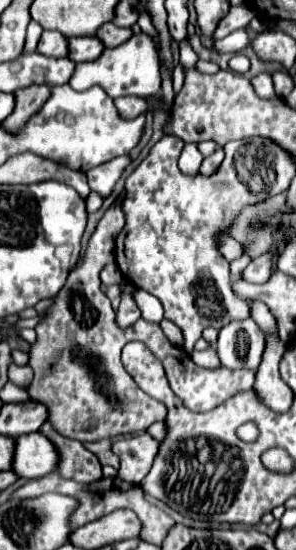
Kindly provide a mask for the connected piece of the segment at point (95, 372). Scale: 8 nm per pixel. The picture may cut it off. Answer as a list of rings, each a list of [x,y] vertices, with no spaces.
[[[111,205],[103,219],[99,221],[93,237],[89,239],[89,247],[85,251],[83,263],[71,271],[63,291],[55,297],[55,305],[45,313],[45,321],[41,321],[37,331],[37,341],[29,351],[29,365],[35,371],[35,379],[31,383],[29,395],[31,399],[39,399],[47,403],[51,409],[51,425],[57,433],[69,439],[77,439],[81,443],[99,441],[107,437],[137,433],[147,429],[149,425],[163,421],[167,417],[167,407],[143,393],[131,375],[123,369],[121,349],[127,341],[143,341],[165,365],[179,365],[183,369],[183,377],[207,377],[211,379],[211,409],[235,395],[235,391],[247,391],[255,383],[255,369],[207,369],[207,373],[197,373],[197,367],[189,353],[181,347],[169,343],[157,323],[149,323],[139,319],[127,329],[121,329],[115,323],[115,311],[111,309],[109,299],[99,289],[99,273],[105,265],[115,261],[115,235],[123,229],[123,209],[121,205]]]

